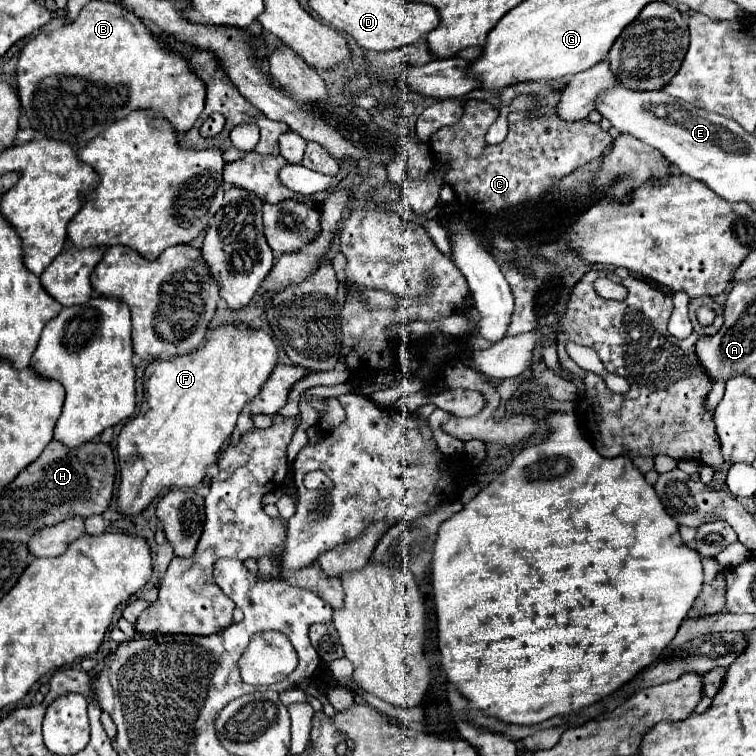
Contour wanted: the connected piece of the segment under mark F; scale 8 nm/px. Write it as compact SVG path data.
M235 325L219 327L211 337L193 353L173 357L169 361L153 361L155 365L151 377L147 379L147 399L145 409L133 417L119 433L117 439L117 461L119 461L119 491L117 491L117 511L121 515L137 515L149 507L149 503L163 491L171 487L197 487L207 465L215 463L227 437L233 433L239 413L245 403L251 401L269 379L273 367L277 365L277 345L263 329L239 329Z

